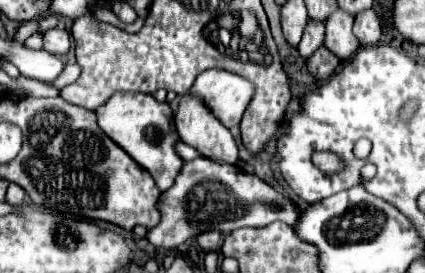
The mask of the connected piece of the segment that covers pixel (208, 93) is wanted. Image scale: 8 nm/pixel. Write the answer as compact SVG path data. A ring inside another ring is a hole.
M205 70L191 86L191 94L203 100L207 108L227 128L237 126L253 96L255 86L241 76L227 70Z

